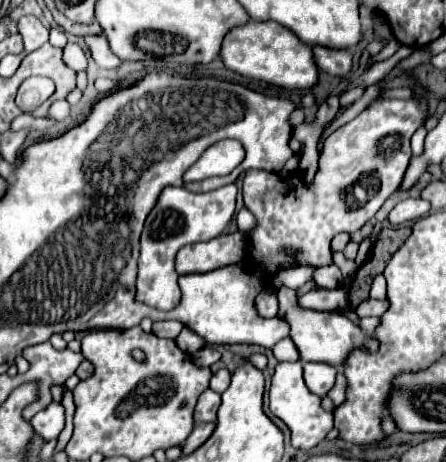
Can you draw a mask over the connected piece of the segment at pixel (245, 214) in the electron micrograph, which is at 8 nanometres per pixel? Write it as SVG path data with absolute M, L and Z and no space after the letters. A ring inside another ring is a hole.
M243 206L239 212L237 212L237 226L239 226L239 230L247 236L249 232L251 232L251 228L253 228L253 224L255 224L255 220L253 220L253 214Z

